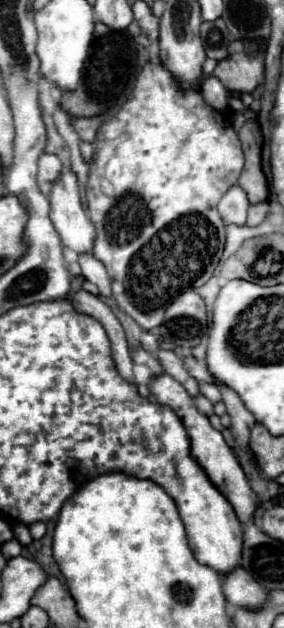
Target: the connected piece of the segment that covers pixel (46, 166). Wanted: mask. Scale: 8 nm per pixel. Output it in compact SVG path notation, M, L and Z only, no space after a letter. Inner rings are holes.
M42 153L38 159L38 189L48 195L52 181L60 175L62 161L52 153Z

